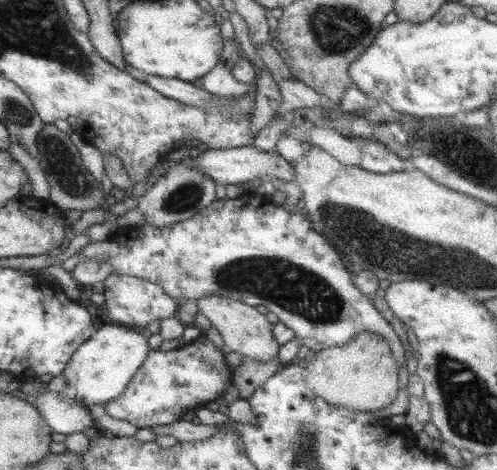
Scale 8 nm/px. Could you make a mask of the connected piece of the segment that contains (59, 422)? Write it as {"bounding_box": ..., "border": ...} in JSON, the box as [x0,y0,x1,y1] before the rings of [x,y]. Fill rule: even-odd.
{"bounding_box":[36,385,99,436],"border":[[[70,385],[69,390],[65,392],[46,391],[45,393],[41,393],[36,396],[38,407],[42,413],[46,415],[47,421],[50,423],[50,426],[53,427],[53,431],[55,431],[55,433],[68,436],[72,434],[79,434],[79,432],[85,432],[91,427],[99,429],[96,424],[94,424],[94,418],[88,414],[88,407],[76,397],[77,395],[78,392],[76,387]]]}

